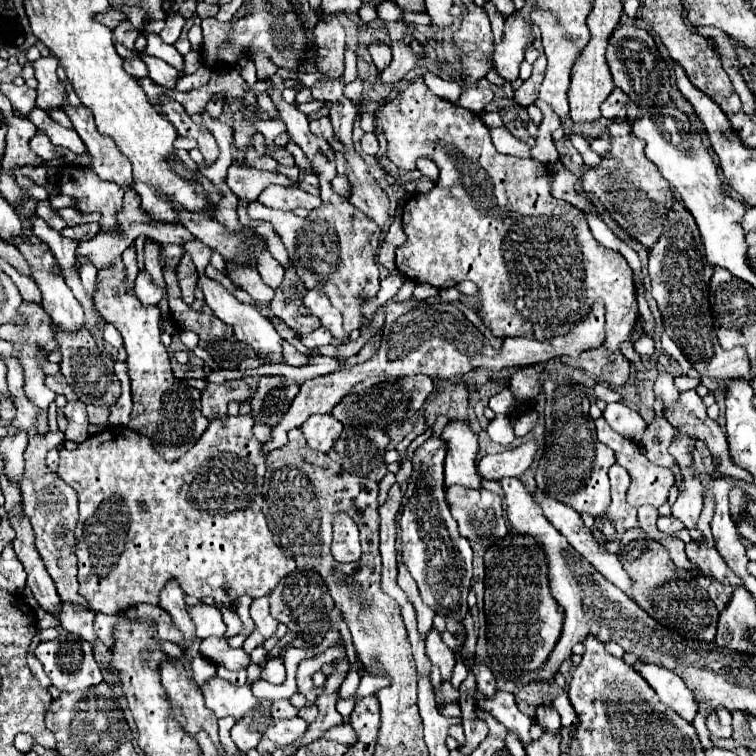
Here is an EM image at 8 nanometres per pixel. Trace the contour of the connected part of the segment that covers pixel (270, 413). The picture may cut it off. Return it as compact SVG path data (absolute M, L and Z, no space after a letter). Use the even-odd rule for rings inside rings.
M276 376L260 378L260 384L250 400L252 418L256 422L262 422L274 428L282 420L282 414L290 408L298 390L300 390L300 384L288 378L284 378L284 386Z

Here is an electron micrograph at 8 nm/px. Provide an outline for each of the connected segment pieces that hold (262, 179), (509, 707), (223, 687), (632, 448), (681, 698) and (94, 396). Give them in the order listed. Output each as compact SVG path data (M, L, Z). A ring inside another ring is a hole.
M232 164L228 168L228 176L226 176L226 184L228 188L238 196L238 200L244 202L252 202L260 196L260 192L268 186L268 184L282 184L282 186L292 186L294 182L288 180L282 174L272 174L272 172L262 172L262 170L254 170L250 166L240 166L240 164Z
M476 692L476 700L478 700L478 706L482 710L490 712L500 724L504 724L510 734L516 734L524 746L528 746L532 742L532 738L530 738L532 718L518 710L514 694L498 692L494 698L488 700L488 698L480 696L480 692Z
M214 676L208 684L202 686L206 706L216 714L216 718L232 716L236 722L242 718L250 720L250 730L266 734L268 722L264 716L254 716L252 712L260 710L258 698L250 692L250 686L232 686L230 682Z
M598 418L598 420L596 420L596 434L598 434L598 440L600 440L600 442L604 442L606 446L610 446L610 448L616 452L616 462L618 462L622 468L626 468L628 474L630 474L630 478L632 478L632 484L630 484L630 488L628 488L628 492L626 492L626 500L628 500L632 506L652 504L652 506L660 508L662 504L666 504L668 492L670 492L670 488L674 486L674 476L672 476L672 472L670 472L668 468L662 468L662 466L652 464L652 462L644 456L642 448L640 448L636 442L630 442L630 440L622 438L618 432L614 432L614 430L604 422L604 418Z
M636 662L632 668L640 672L642 678L652 686L660 702L670 706L676 714L680 714L686 722L692 724L694 712L698 710L698 702L694 700L692 690L684 686L682 678L678 678L678 674L656 664L646 664L646 662Z
M86 328L76 332L76 334L66 334L66 332L56 330L56 340L60 344L58 350L62 354L60 372L64 374L66 382L72 386L76 396L84 404L98 404L98 406L114 404L116 398L120 396L120 380L116 378L116 374L112 370L114 360L100 350L100 346L96 344L94 336Z

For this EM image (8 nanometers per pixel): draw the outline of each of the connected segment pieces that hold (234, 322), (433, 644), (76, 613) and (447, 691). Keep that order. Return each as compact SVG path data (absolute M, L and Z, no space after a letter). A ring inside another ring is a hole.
M206 278L206 280L200 280L198 286L200 286L202 292L204 292L206 304L214 310L214 316L218 316L224 324L232 326L232 328L234 328L234 334L236 334L236 338L238 338L240 342L248 342L248 344L256 350L258 356L266 358L268 364L282 364L282 362L284 362L284 358L282 358L282 338L280 338L280 334L274 330L274 326L270 324L268 318L264 318L252 304L242 304L242 302L238 302L232 294L226 292L224 286L222 286L220 282L216 282L216 280Z
M432 630L426 636L426 654L428 654L432 666L440 668L442 680L452 680L452 668L454 668L456 658L454 658L454 652L442 642L442 638L436 630Z
M62 604L62 614L58 616L58 622L68 632L82 636L84 640L88 640L94 646L96 634L94 634L94 612L92 610L82 610L72 604L70 606Z
M442 682L442 686L440 686L440 704L446 704L446 702L456 702L460 698L460 694L458 694L458 690L454 690L452 688L452 684L450 682Z

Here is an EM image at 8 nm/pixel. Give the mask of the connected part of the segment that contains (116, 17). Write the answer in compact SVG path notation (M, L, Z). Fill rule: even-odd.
M108 8L108 12L98 14L98 22L106 24L108 28L116 28L116 26L118 26L118 22L120 22L120 20L124 20L124 18L126 18L126 16L124 16L120 10L116 10L116 8Z

